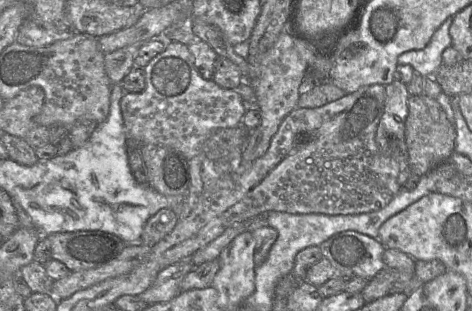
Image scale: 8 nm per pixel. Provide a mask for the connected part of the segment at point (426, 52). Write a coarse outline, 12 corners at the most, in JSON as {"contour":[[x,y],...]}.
{"contour":[[448,17],[422,50],[401,54],[398,65],[433,77],[443,65],[452,46]]}

